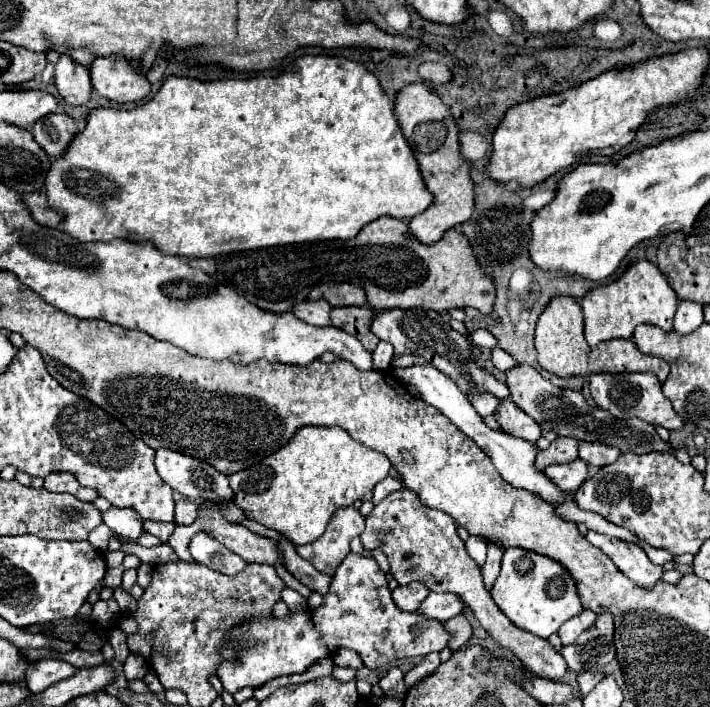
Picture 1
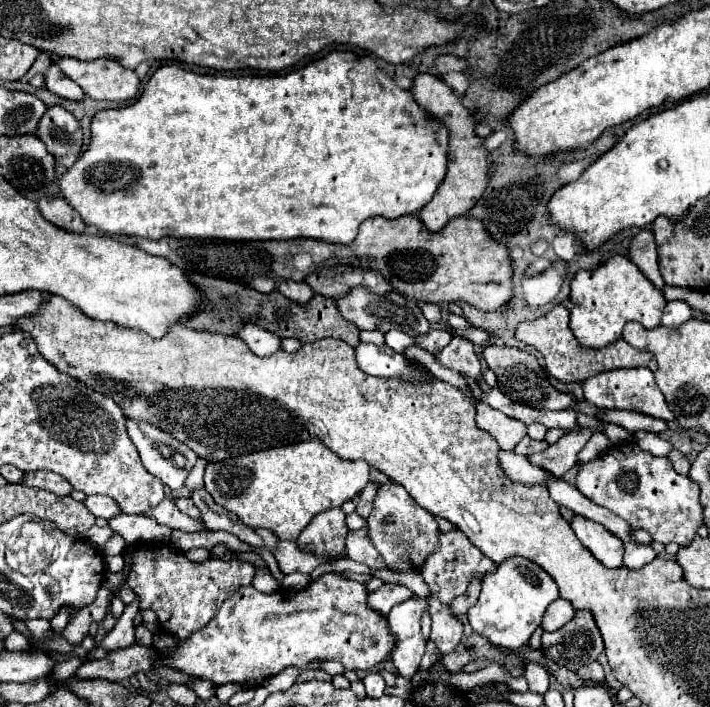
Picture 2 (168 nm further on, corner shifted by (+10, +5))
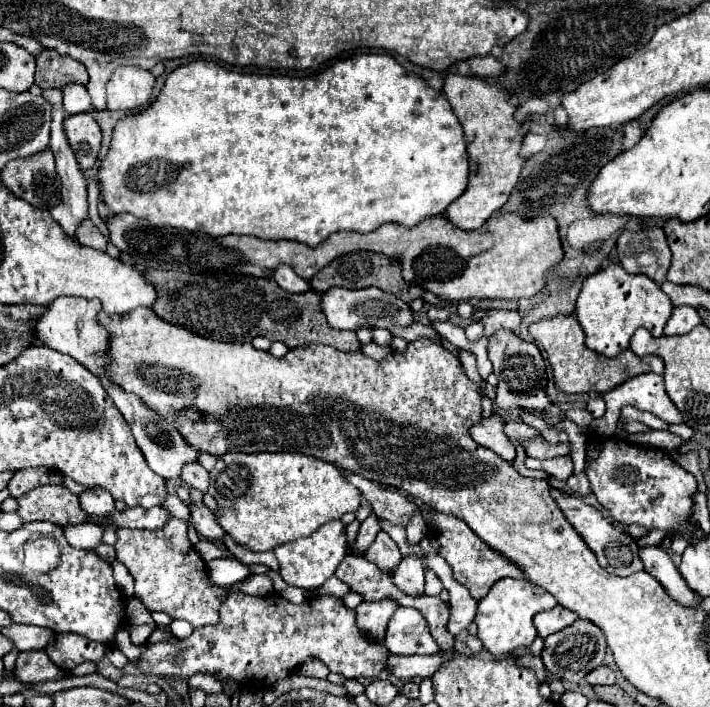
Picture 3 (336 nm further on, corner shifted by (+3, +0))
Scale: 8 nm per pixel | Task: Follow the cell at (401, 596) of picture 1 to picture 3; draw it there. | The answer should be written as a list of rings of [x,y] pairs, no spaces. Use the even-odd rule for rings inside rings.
[[[385,599],[385,603],[361,603],[357,613],[357,627],[365,635],[365,639],[381,641],[387,631],[387,621],[393,615],[397,605],[391,599]]]

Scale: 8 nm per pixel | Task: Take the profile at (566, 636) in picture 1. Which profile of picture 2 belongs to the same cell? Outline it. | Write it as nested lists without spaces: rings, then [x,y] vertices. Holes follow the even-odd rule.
[[[558,598],[558,600],[552,602],[550,608],[546,610],[544,620],[542,620],[542,628],[544,628],[546,632],[556,632],[556,630],[560,630],[564,624],[568,624],[568,622],[574,618],[574,614],[576,614],[574,606],[572,606],[568,600]]]

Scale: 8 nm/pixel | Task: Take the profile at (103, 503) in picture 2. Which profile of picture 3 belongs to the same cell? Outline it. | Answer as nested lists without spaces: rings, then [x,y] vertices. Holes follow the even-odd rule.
[[[93,487],[93,489],[83,491],[79,495],[79,505],[89,515],[107,515],[109,511],[115,509],[113,497],[109,495],[109,491],[105,491],[101,487]]]

